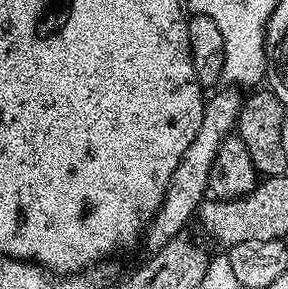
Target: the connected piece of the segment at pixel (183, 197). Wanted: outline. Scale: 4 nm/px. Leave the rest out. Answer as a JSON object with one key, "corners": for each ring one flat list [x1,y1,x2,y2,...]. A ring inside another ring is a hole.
{"corners":[[223,87,206,98,203,106,203,114,201,115,201,127,197,127,197,135,193,135,193,143,189,143,185,155,181,155,181,163,177,167,177,171,173,171,171,182,167,188,165,199,161,203,161,207,156,211,155,217,147,224,145,230,145,241,147,237,148,250,154,251,165,247,165,243,169,243,174,237,180,236,184,232,183,228,187,224,192,224,193,218,199,210,199,206,203,204,209,193,209,171,213,171,213,159,217,159,217,151,221,147,221,143,226,137,232,136,236,132,239,124,239,109,243,105,243,97,240,96,234,88]]}

